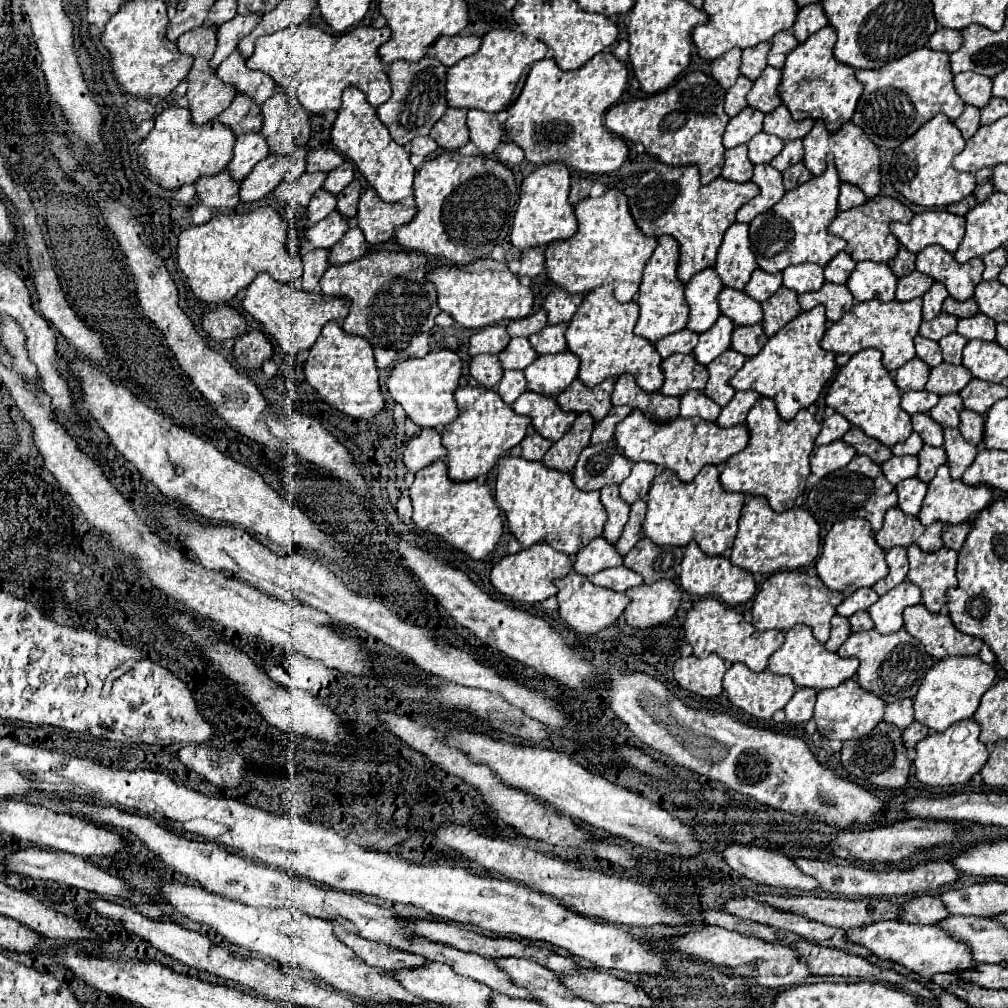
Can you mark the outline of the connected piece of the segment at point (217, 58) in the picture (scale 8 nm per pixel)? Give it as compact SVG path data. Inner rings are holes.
M245 13L245 15L235 15L231 21L227 21L225 25L219 27L219 35L217 35L217 49L215 55L211 59L211 67L215 69L227 55L231 55L231 51L237 47L237 43L251 33L259 21L261 21L261 13Z

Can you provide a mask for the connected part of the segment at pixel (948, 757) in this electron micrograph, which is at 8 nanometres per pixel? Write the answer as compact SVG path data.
M965 719L965 721L953 723L943 733L931 733L925 739L921 739L915 747L917 757L913 761L913 765L917 767L917 779L921 783L933 785L933 787L959 785L959 783L969 781L975 773L979 773L983 769L983 765L987 763L987 757L989 757L987 745L983 745L979 741L979 733L981 733L981 725L977 725L977 721L973 721L973 719Z

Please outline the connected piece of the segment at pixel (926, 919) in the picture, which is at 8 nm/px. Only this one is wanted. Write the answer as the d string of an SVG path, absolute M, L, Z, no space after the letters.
M921 895L921 897L909 897L901 903L901 915L899 919L905 923L923 923L923 925L935 925L937 921L945 919L949 911L945 911L943 903L933 895Z

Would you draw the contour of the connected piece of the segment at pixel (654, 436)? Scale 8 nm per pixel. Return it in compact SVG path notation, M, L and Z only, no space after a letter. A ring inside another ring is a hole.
M633 409L631 415L625 417L615 429L617 445L623 455L631 461L651 461L665 469L677 471L683 481L693 481L703 465L719 465L727 461L731 455L739 453L749 443L749 431L745 425L735 425L731 429L721 429L717 423L709 423L709 431L705 435L697 435L697 425L701 419L697 417L677 417L669 423L657 423L643 415L643 411Z

